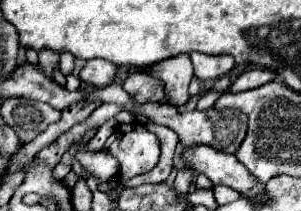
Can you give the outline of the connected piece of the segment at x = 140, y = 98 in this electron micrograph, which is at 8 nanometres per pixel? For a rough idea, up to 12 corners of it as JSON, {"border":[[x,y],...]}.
{"border":[[145,72],[129,74],[123,84],[139,104],[161,102],[161,80]]}

